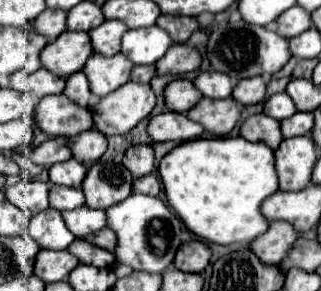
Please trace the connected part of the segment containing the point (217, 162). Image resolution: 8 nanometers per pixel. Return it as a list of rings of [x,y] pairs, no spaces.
[[[242,136],[238,138],[198,138],[178,144],[168,152],[158,166],[164,192],[172,210],[182,218],[186,228],[198,238],[214,244],[234,244],[234,242],[252,242],[256,236],[268,230],[268,220],[260,214],[260,204],[264,198],[272,196],[278,190],[278,176],[274,168],[274,152],[260,142],[248,142]]]

